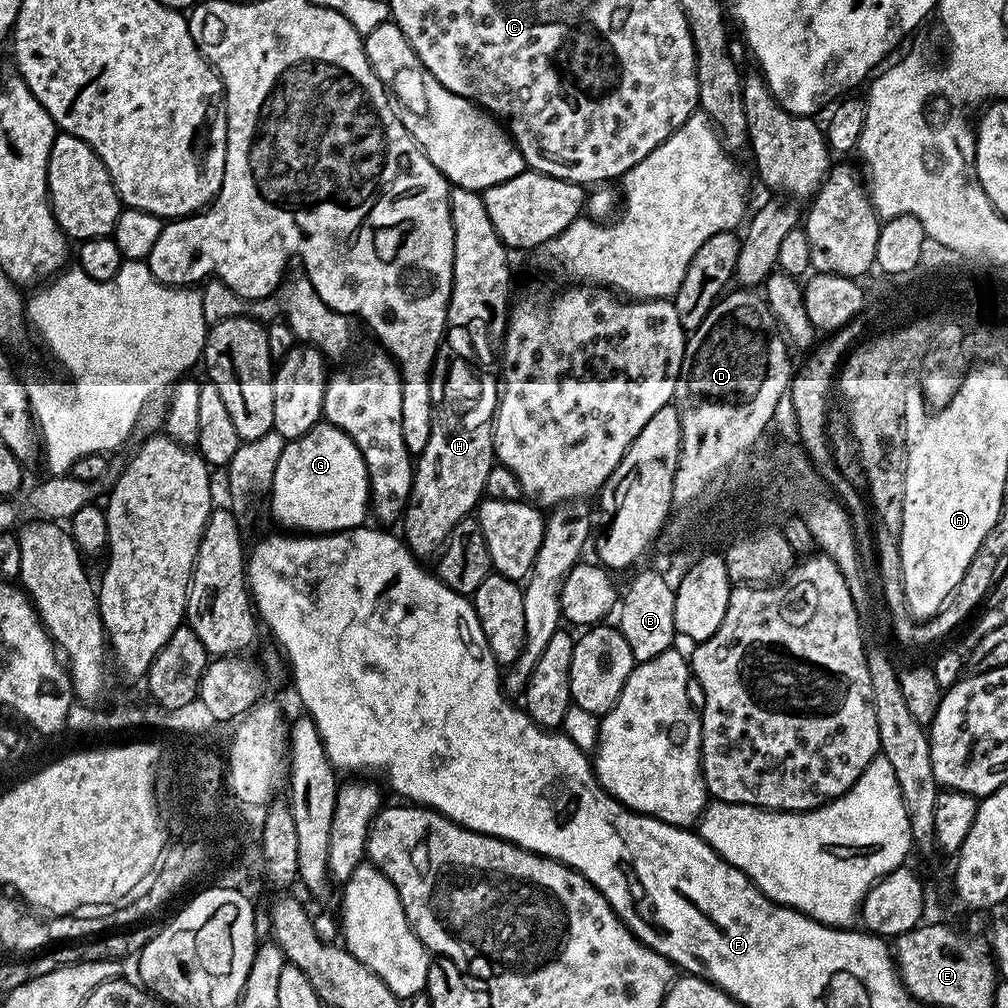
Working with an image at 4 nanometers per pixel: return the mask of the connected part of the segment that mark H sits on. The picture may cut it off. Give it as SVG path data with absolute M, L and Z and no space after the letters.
M464 368L461 372L448 372L441 378L440 384L438 380L438 387L432 394L432 429L430 430L430 442L426 442L426 450L418 453L418 459L414 464L414 475L412 478L412 494L410 503L402 517L402 525L404 524L404 532L402 531L402 539L408 545L412 555L417 558L425 558L431 554L439 553L440 549L444 547L444 541L448 539L450 530L454 530L456 523L462 518L466 518L479 505L484 496L484 487L486 486L486 474L490 474L492 465L494 463L494 453L492 451L492 422L496 418L496 405L498 403L498 380L491 375L488 370L475 370L471 372L470 369Z

